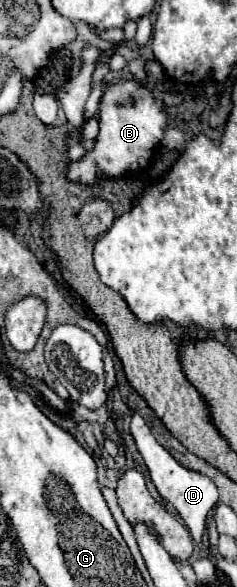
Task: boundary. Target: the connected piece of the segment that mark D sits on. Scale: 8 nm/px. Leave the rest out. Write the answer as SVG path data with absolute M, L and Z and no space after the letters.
M133 415L133 417L131 417L131 435L133 435L135 443L137 443L139 453L143 455L143 459L145 459L145 463L147 463L147 467L149 467L151 481L153 481L153 485L157 487L159 495L175 507L175 511L179 513L179 517L183 519L183 523L189 527L191 537L193 537L193 539L197 541L197 545L203 549L203 545L201 545L201 535L203 535L203 531L205 531L207 515L209 515L209 511L215 507L217 497L219 497L215 483L213 483L207 475L183 467L165 447L161 447L161 445L157 443L157 439L153 437L151 429L147 427L147 423L143 421L141 415Z

